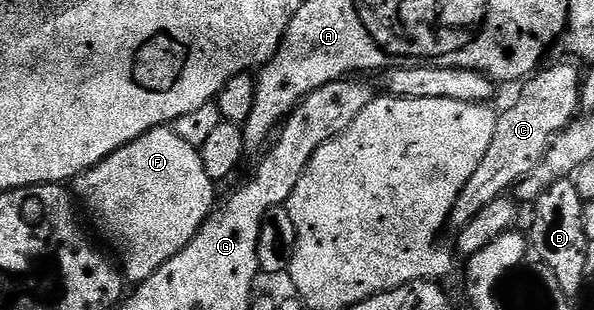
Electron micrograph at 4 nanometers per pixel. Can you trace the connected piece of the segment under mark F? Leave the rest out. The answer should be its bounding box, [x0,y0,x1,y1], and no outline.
[77,127,217,283]

